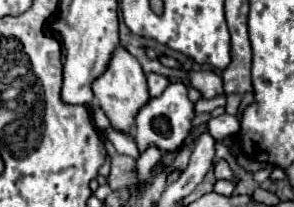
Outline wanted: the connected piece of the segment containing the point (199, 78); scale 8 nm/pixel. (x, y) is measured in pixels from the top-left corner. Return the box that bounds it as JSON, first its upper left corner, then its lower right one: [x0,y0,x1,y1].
[188,70,224,99]

